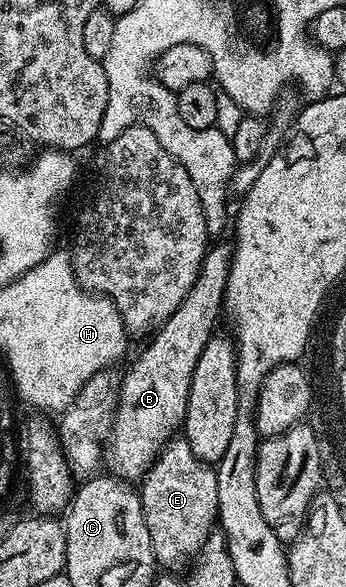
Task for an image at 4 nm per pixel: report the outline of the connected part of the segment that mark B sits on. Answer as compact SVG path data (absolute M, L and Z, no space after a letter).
M222 241L213 242L204 252L198 277L194 285L190 285L190 293L182 305L178 305L178 309L174 309L170 318L147 340L148 348L129 365L128 376L123 376L119 408L106 440L106 467L108 463L107 470L117 479L143 480L169 439L181 430L194 365L198 365L202 349L217 330L216 322L222 319L233 244L218 242Z

